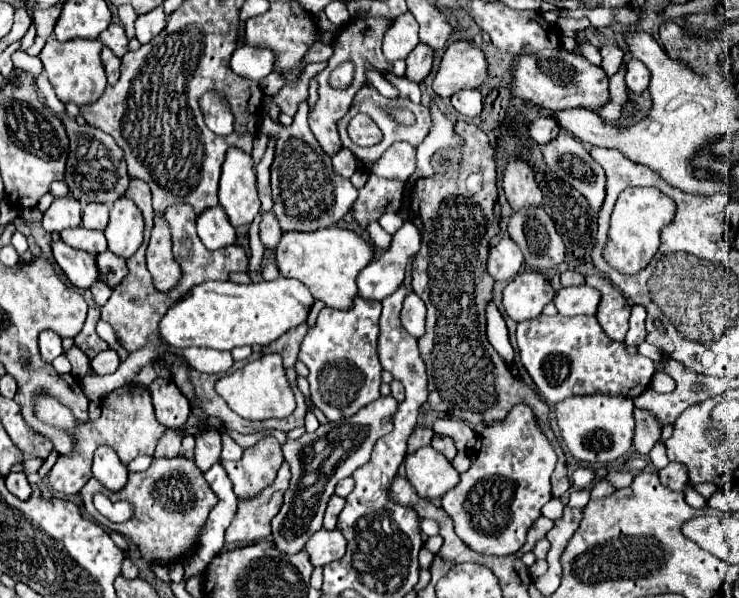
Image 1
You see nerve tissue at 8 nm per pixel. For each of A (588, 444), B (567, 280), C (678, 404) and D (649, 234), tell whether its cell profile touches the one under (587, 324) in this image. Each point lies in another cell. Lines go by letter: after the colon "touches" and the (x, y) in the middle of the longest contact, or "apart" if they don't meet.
A: touches (593, 394)
B: apart
C: touches (641, 393)
D: apart

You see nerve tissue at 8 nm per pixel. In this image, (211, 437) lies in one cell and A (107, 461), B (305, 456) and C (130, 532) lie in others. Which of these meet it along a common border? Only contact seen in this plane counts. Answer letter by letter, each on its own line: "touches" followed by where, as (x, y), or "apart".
A: apart
B: apart
C: touches (197, 466)

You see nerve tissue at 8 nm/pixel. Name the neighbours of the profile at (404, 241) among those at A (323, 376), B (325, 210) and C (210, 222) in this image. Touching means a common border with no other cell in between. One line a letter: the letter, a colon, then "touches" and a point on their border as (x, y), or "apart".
A: touches (368, 299)
B: apart
C: apart

